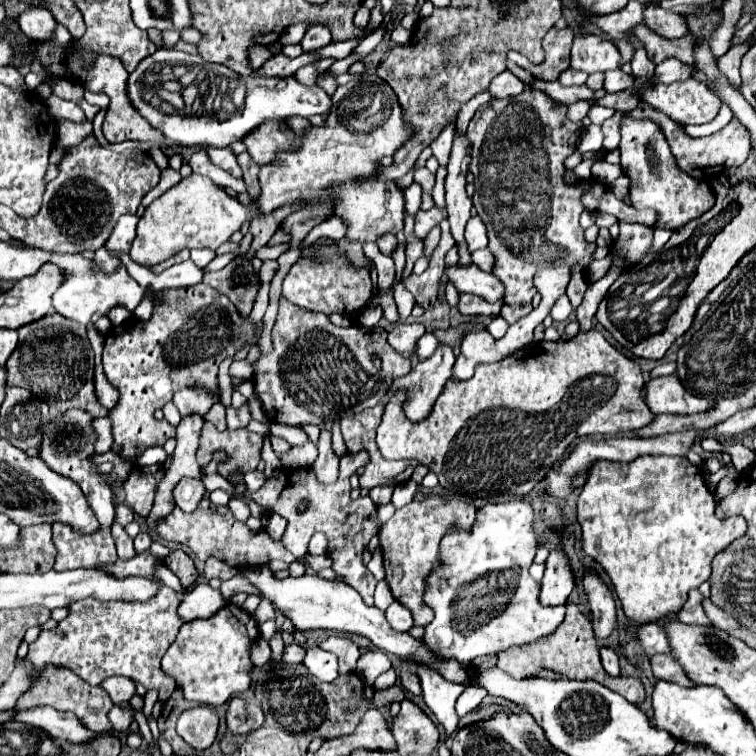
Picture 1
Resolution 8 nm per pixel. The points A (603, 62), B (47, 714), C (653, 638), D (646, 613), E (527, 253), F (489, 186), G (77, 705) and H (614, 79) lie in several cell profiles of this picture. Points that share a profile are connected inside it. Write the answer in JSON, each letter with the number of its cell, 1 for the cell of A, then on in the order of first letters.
{"A":1,"B":2,"C":3,"D":4,"E":5,"F":5,"G":6,"H":7}

